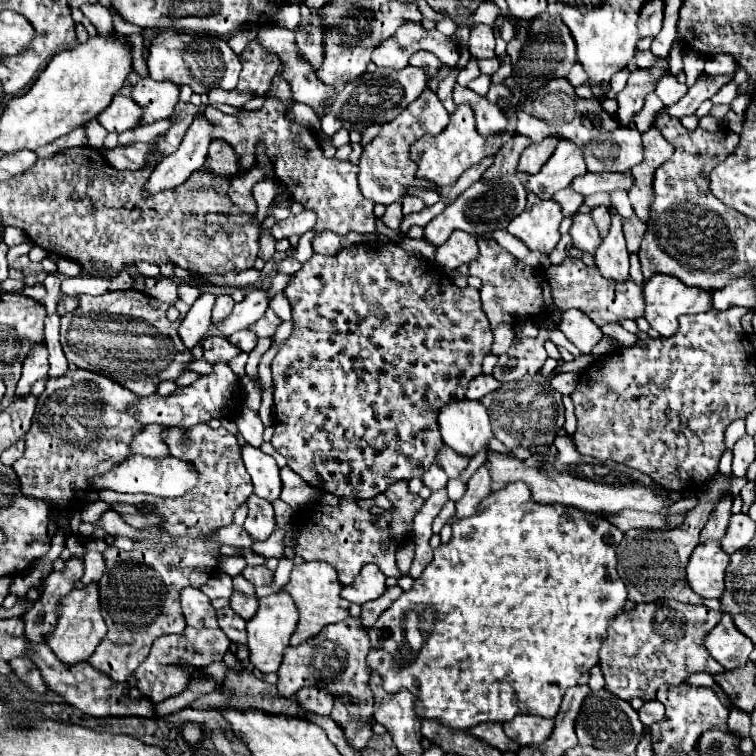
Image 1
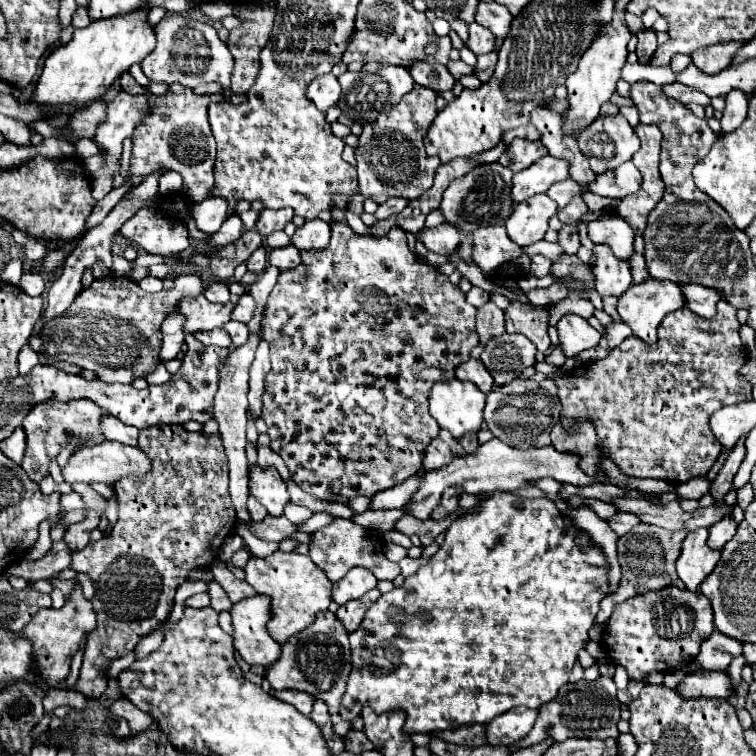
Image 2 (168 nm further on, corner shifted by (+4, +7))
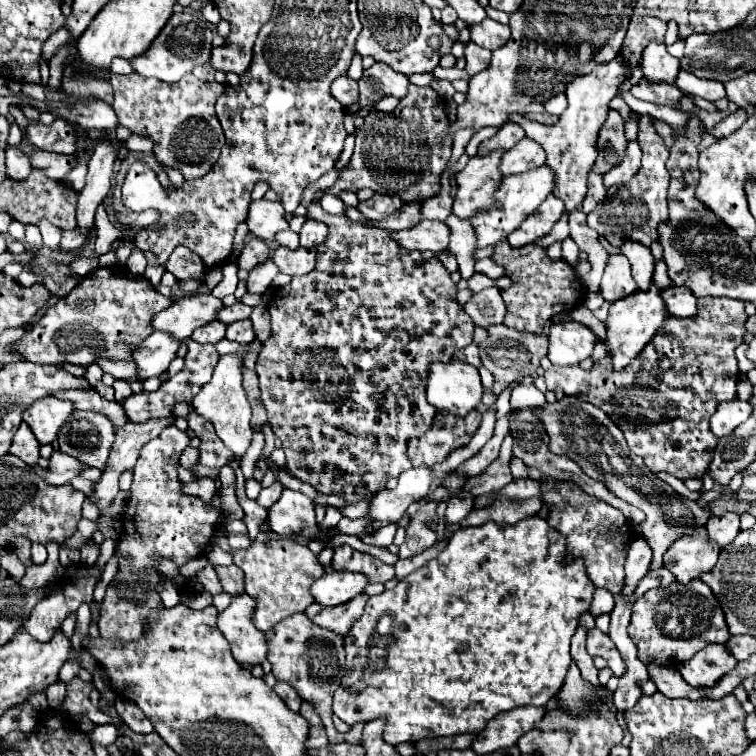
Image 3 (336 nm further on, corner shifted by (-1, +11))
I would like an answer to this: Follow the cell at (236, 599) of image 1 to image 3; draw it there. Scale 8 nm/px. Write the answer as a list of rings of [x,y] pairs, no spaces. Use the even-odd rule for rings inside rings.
[[[229,565],[229,567],[215,567],[219,579],[221,579],[221,585],[223,585],[223,591],[229,593],[229,595],[241,595],[245,593],[245,577],[243,577],[243,571],[237,567],[237,565]]]

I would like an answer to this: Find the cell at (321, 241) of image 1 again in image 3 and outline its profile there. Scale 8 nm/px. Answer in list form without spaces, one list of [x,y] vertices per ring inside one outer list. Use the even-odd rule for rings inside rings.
[[[307,219],[303,229],[299,231],[299,237],[301,237],[301,247],[313,249],[327,239],[327,225],[315,219]]]

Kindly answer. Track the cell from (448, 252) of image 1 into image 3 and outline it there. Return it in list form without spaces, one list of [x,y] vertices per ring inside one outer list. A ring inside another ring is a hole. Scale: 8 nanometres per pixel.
[[[423,219],[419,225],[415,225],[413,229],[405,229],[405,231],[397,231],[393,233],[395,241],[399,241],[401,247],[411,249],[411,251],[445,251],[449,245],[449,237],[451,237],[451,229],[443,223],[443,221],[429,221]]]

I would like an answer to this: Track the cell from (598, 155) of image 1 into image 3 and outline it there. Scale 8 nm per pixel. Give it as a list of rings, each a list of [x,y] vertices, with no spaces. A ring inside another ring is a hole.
[[[609,109],[607,119],[603,123],[603,127],[599,129],[599,137],[597,137],[597,151],[599,157],[593,165],[595,173],[607,173],[611,167],[619,165],[625,157],[625,149],[627,149],[627,137],[625,137],[625,121],[623,117],[615,111]]]

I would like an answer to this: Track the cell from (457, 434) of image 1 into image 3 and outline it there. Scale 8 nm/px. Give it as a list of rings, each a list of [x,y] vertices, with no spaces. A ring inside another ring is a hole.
[[[463,361],[433,363],[427,381],[427,401],[437,411],[465,417],[481,403],[483,385],[479,371]]]

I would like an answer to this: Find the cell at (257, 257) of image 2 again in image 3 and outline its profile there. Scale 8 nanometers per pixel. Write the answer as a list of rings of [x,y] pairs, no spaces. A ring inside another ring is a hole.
[[[269,259],[269,263],[265,261],[257,269],[251,269],[249,277],[247,277],[247,291],[251,291],[251,293],[263,293],[271,285],[271,281],[273,281],[273,277],[277,273],[279,273],[279,269],[275,269],[271,259]]]

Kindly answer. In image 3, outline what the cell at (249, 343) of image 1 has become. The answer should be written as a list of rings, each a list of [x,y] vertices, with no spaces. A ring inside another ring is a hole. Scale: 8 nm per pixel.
[[[243,319],[243,321],[235,321],[227,327],[227,339],[237,341],[237,343],[247,343],[255,339],[255,331],[251,325],[251,319]]]

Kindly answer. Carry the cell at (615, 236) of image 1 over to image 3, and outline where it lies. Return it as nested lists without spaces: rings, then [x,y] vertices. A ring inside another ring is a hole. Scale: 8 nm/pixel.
[[[623,253],[609,255],[601,281],[601,295],[605,301],[617,301],[631,295],[637,289],[631,277],[631,265]]]

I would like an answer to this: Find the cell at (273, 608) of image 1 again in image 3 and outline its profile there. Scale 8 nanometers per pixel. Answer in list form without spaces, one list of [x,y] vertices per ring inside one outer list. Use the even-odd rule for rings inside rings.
[[[247,593],[233,597],[231,605],[219,613],[217,627],[231,643],[231,653],[239,663],[257,665],[267,659],[269,641],[265,633],[253,625],[251,615],[255,613],[255,597]]]

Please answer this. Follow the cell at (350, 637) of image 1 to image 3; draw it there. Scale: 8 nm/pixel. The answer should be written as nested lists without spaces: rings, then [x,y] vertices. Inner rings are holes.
[[[291,615],[283,619],[271,633],[265,633],[271,649],[269,649],[269,663],[273,665],[273,675],[279,681],[285,681],[297,689],[297,693],[305,699],[311,701],[327,729],[327,737],[331,743],[343,741],[343,735],[335,729],[331,717],[331,703],[333,695],[339,689],[341,677],[345,675],[345,643],[343,637],[335,631],[329,631],[317,623],[313,623],[307,615]]]

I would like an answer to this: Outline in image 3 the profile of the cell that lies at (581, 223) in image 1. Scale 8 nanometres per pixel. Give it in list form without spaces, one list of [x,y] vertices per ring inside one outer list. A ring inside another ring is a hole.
[[[617,55],[609,63],[595,65],[595,69],[591,73],[577,75],[567,85],[567,91],[565,91],[565,95],[569,99],[569,107],[563,111],[563,115],[559,117],[559,121],[555,125],[541,125],[535,121],[527,121],[519,113],[512,113],[509,116],[509,121],[519,123],[525,129],[527,137],[531,137],[539,145],[543,145],[543,149],[547,151],[547,165],[551,165],[551,169],[555,169],[555,173],[557,173],[557,179],[555,179],[557,183],[555,183],[553,193],[565,203],[567,211],[575,211],[587,193],[587,173],[591,171],[591,167],[597,159],[597,149],[595,149],[597,131],[605,121],[609,101],[617,95],[621,81],[627,79],[629,73],[631,73],[629,63],[623,59],[623,55]]]

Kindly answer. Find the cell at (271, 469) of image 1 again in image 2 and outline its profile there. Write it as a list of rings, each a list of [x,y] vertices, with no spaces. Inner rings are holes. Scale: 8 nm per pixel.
[[[252,467],[250,493],[268,509],[272,517],[284,515],[284,505],[290,501],[286,483],[282,481],[276,469],[262,471],[260,467]]]

